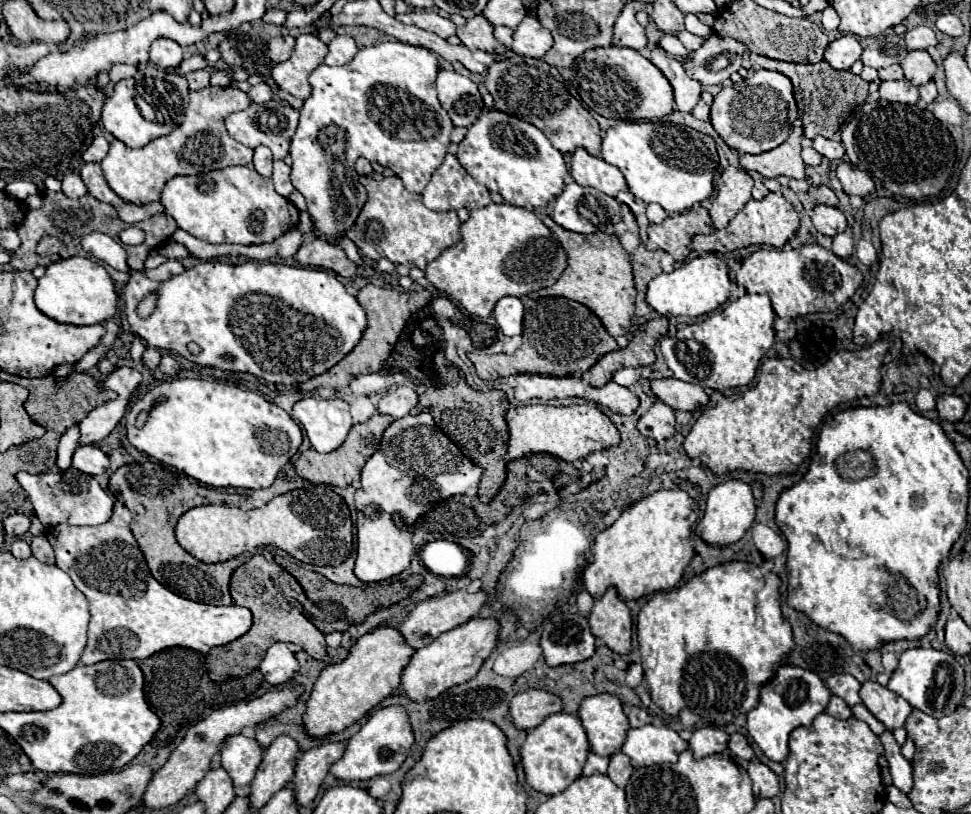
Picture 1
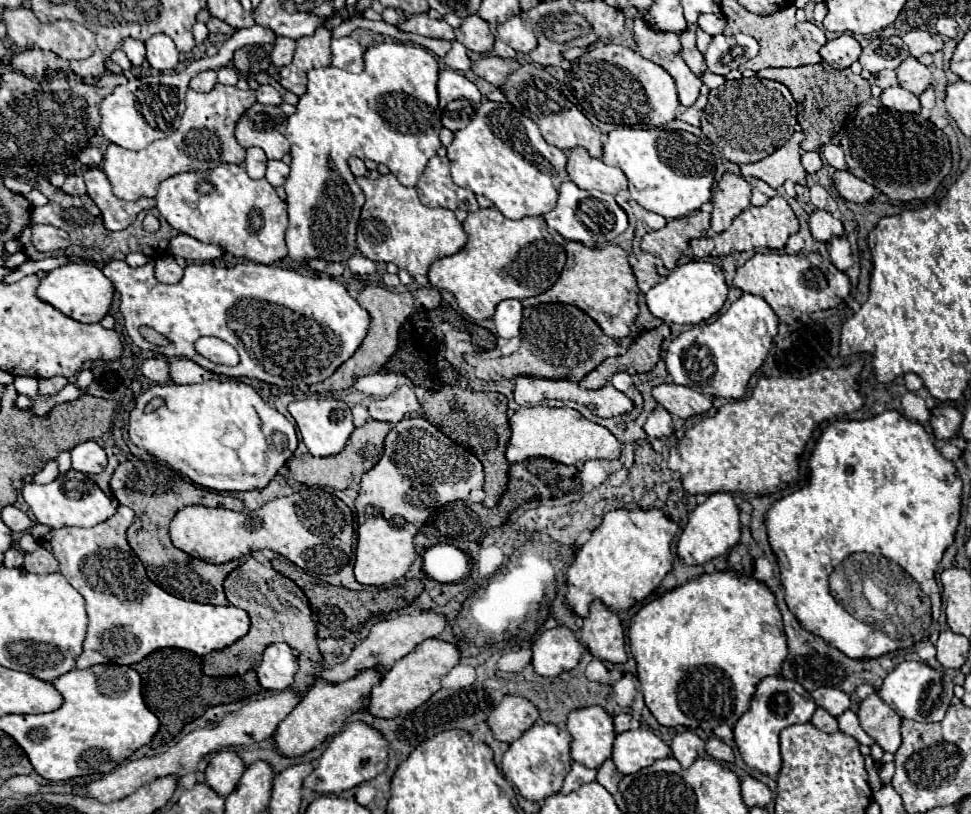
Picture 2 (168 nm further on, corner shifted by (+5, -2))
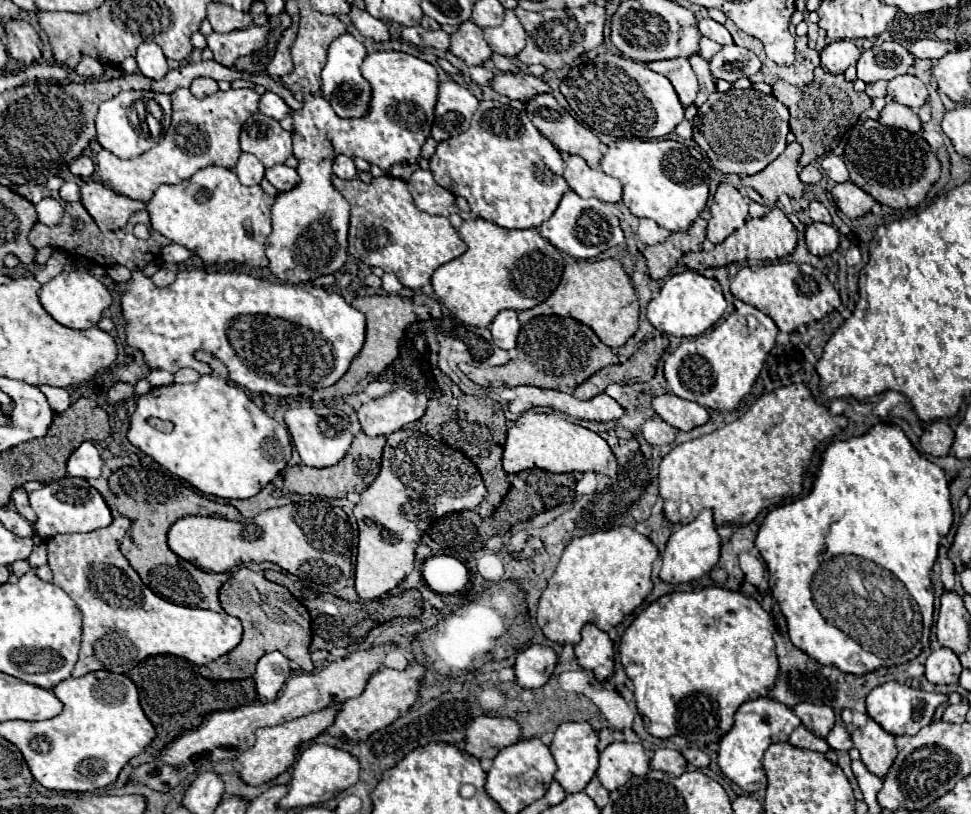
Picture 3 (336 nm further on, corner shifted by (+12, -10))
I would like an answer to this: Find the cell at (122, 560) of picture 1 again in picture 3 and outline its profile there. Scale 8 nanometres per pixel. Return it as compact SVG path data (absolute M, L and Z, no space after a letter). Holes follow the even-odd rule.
M118 516L108 528L88 534L58 534L46 542L48 564L54 574L52 584L60 586L82 610L82 648L72 676L84 676L94 670L126 674L146 656L156 654L180 656L202 666L234 650L242 640L238 618L226 612L176 606L142 584L120 552L120 540L128 528L130 520Z

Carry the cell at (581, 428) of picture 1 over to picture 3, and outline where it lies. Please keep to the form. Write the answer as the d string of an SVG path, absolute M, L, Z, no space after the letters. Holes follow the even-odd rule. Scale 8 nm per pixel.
M524 412L516 422L510 424L502 464L508 474L540 468L558 474L600 472L606 476L614 476L618 470L614 452L610 450L606 440L602 440L596 432L572 424L558 414L542 414L542 412Z

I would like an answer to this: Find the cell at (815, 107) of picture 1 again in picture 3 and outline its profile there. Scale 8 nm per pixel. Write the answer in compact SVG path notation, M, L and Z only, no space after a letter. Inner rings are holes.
M820 66L816 68L814 84L810 84L808 88L796 88L784 80L778 80L772 88L774 88L776 100L780 100L790 110L790 130L804 148L804 154L800 160L802 166L834 150L842 136L840 126L842 126L842 132L852 128L858 122L860 114L872 106L870 96L866 92L854 92L852 82L848 82L844 74L836 76L822 70Z

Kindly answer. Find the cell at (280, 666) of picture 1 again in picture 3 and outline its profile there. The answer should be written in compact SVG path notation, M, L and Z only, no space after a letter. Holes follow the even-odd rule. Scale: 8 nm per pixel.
M280 652L264 654L264 656L258 660L256 674L254 674L256 690L258 690L260 700L262 700L262 702L274 700L274 698L278 696L280 688L284 686L284 682L288 680L290 674L292 674L290 660L288 660L284 654L280 654Z

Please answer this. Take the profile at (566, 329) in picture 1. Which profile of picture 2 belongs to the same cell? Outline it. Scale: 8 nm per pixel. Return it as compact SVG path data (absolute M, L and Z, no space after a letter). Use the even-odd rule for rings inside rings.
M539 304L523 310L523 332L519 352L507 358L487 360L481 356L465 356L467 364L473 366L475 376L481 380L505 380L515 376L537 376L537 378L565 378L579 382L585 374L597 368L605 358L619 356L619 344L605 336L597 322L577 306L569 304Z

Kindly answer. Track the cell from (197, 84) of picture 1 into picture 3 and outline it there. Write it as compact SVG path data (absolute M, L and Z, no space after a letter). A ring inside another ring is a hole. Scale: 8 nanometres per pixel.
M196 78L190 86L190 92L196 96L196 98L206 98L210 94L214 94L218 90L218 82L212 80L212 78Z

